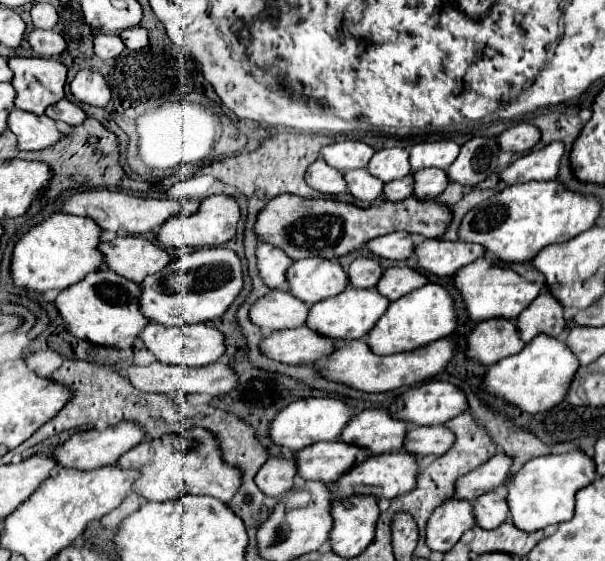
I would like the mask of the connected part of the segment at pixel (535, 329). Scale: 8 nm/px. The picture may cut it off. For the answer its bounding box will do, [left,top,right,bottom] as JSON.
[515,292,565,344]

